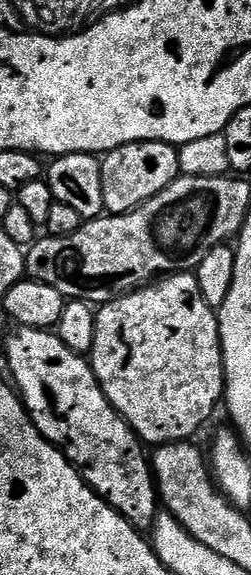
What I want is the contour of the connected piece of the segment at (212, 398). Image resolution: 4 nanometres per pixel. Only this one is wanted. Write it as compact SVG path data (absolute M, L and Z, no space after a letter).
M174 273L158 278L138 290L129 292L128 295L121 295L118 299L112 299L110 303L104 304L96 312L96 317L97 324L95 325L95 341L91 352L91 362L95 377L107 397L107 401L111 401L114 409L129 422L142 444L160 445L192 440L193 434L212 417L213 410L216 409L217 403L219 407L225 393L225 366L221 352L221 334L217 324L217 311L211 305L207 305L207 301L203 301L203 293L199 293L199 281L196 274Z

